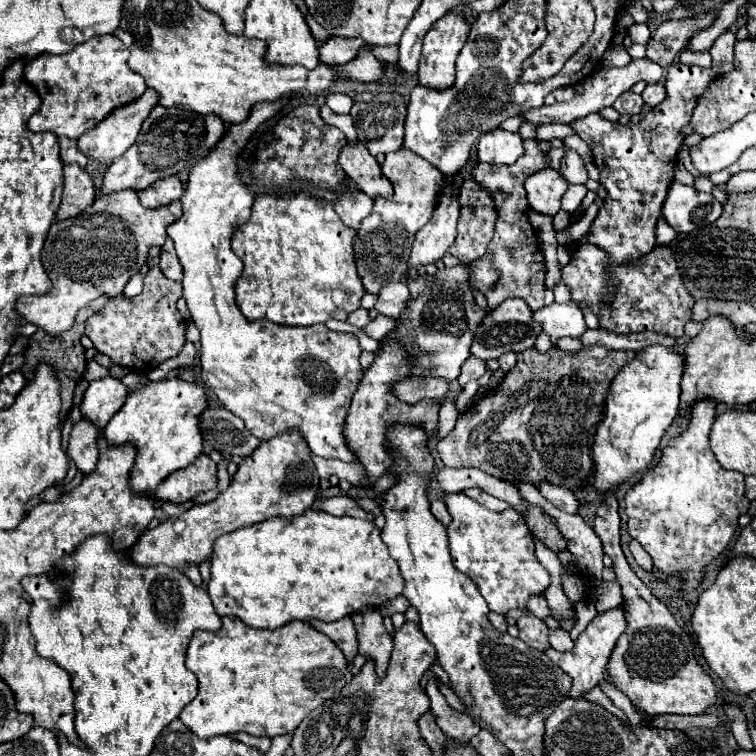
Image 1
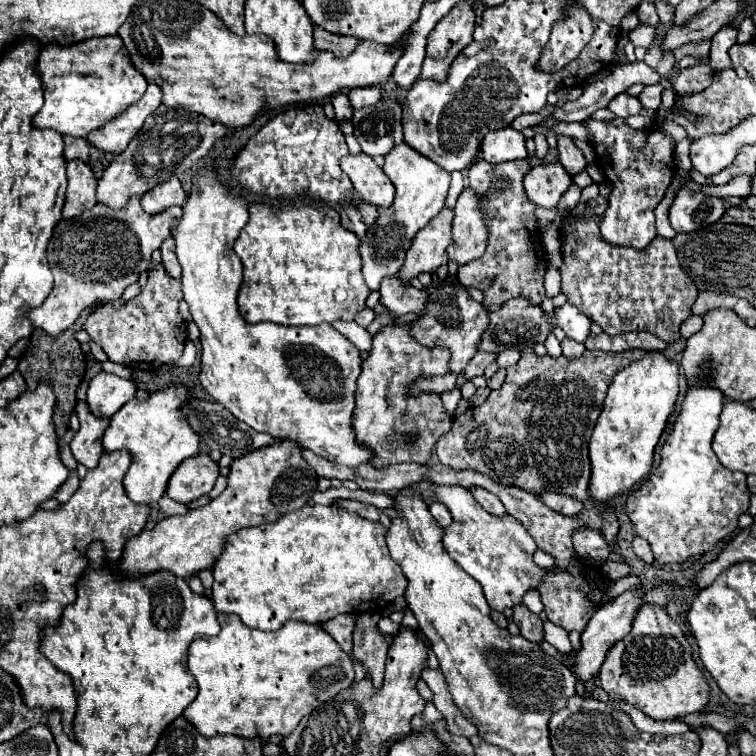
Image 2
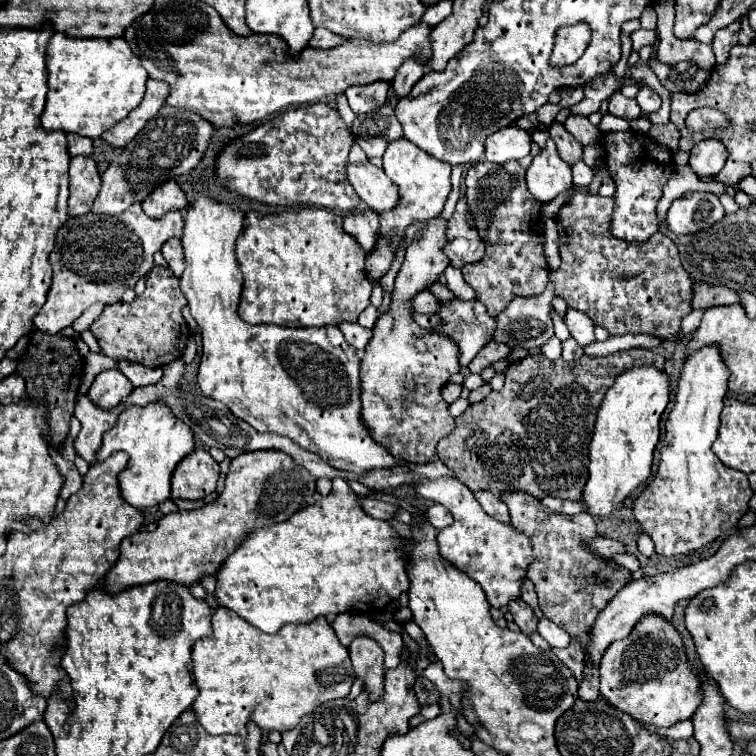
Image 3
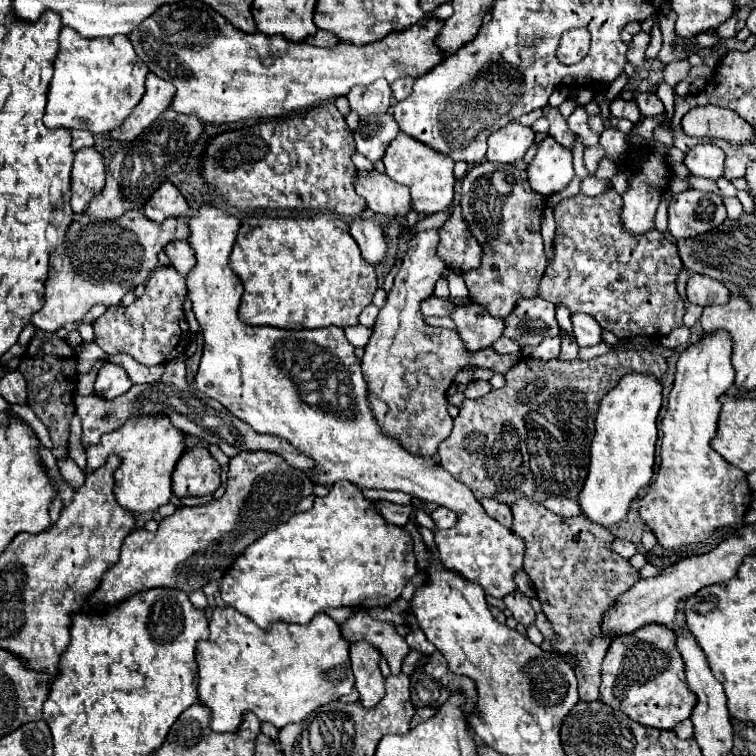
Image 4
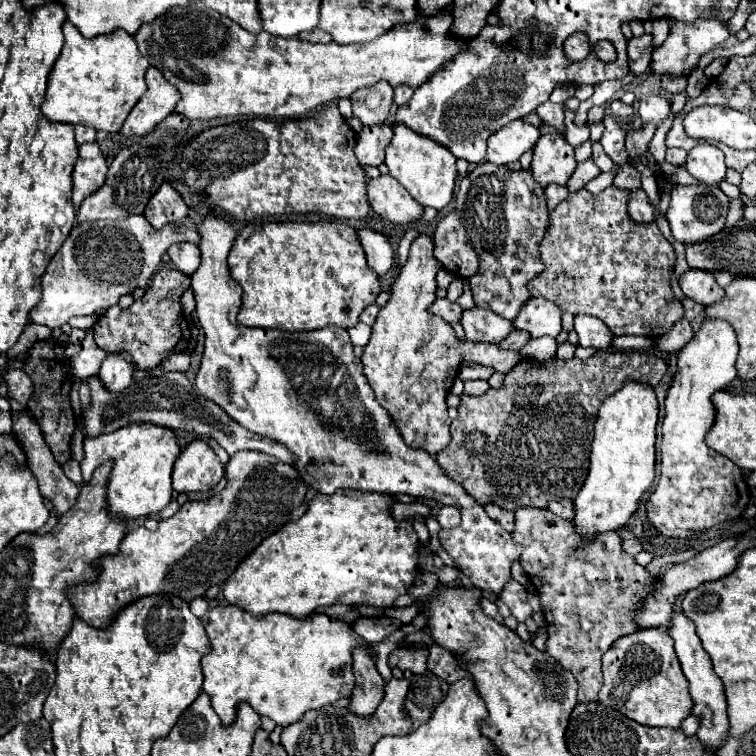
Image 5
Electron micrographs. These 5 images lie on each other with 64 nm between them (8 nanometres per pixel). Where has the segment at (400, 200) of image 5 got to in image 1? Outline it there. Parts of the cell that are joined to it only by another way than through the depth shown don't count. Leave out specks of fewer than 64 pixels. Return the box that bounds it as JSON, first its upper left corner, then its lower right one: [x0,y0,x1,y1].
[340,144,392,198]

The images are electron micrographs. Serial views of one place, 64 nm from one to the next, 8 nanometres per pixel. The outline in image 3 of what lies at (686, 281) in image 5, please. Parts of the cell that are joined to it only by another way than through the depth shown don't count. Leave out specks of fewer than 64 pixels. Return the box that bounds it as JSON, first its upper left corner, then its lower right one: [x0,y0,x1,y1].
[692,282,740,308]

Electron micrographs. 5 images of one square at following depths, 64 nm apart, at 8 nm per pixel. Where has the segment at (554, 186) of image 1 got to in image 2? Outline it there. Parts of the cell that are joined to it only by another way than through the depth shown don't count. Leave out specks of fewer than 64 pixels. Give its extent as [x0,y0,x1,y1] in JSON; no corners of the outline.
[524,162,572,208]

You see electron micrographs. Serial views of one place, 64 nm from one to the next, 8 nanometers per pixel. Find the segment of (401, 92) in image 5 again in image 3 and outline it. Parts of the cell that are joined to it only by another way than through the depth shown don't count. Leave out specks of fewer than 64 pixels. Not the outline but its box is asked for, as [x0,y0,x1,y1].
[392,60,424,98]

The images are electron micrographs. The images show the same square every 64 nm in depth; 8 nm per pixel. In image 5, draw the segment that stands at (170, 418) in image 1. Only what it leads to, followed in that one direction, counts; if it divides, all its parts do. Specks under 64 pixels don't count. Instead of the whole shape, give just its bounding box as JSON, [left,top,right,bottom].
[80,424,180,520]

